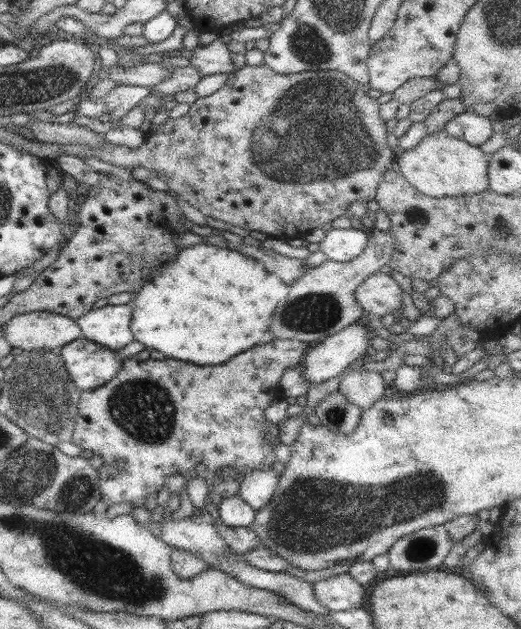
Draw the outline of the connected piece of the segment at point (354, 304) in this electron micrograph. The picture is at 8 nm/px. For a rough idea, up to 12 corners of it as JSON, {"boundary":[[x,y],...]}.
{"boundary":[[373,228],[349,262],[328,260],[288,286],[274,337],[313,345],[361,321],[354,296],[389,265],[396,239]]}

